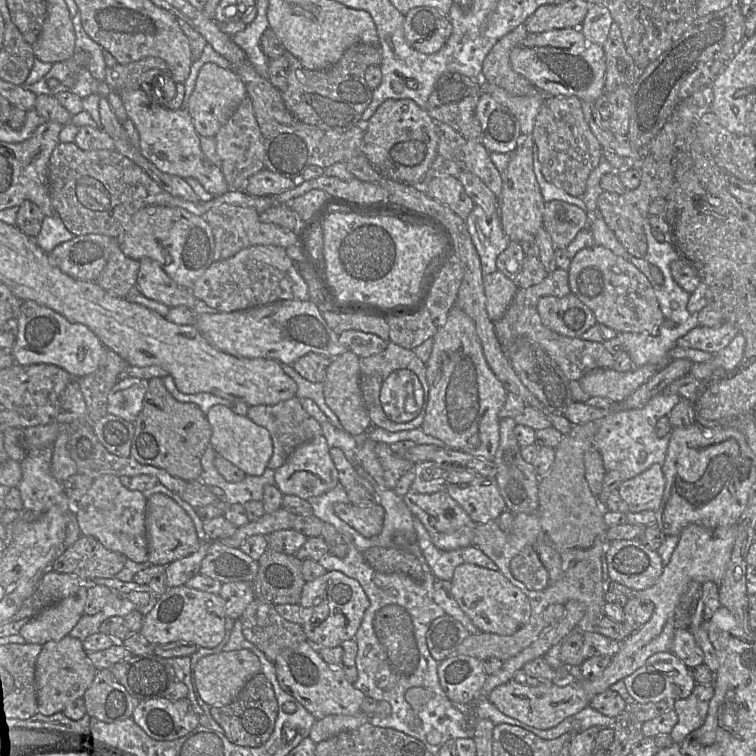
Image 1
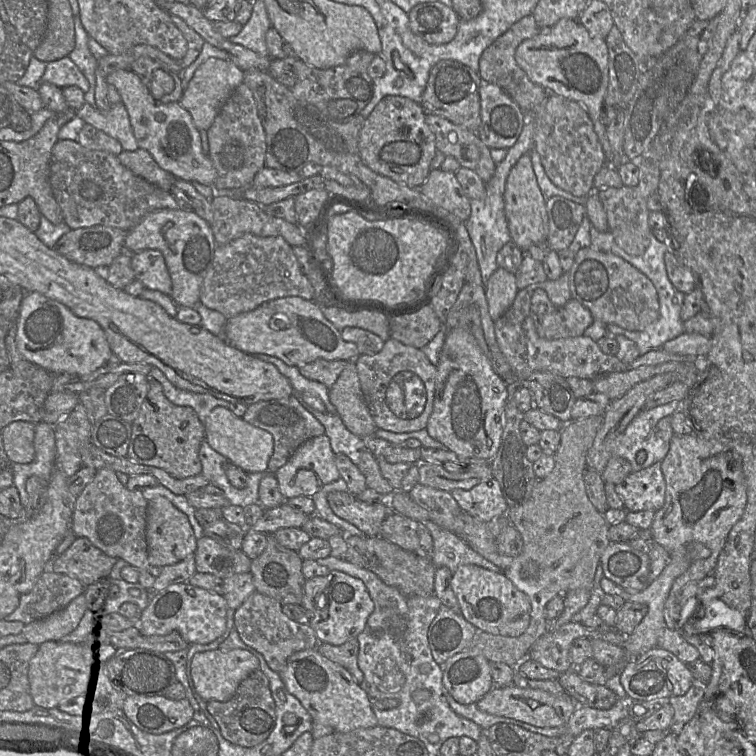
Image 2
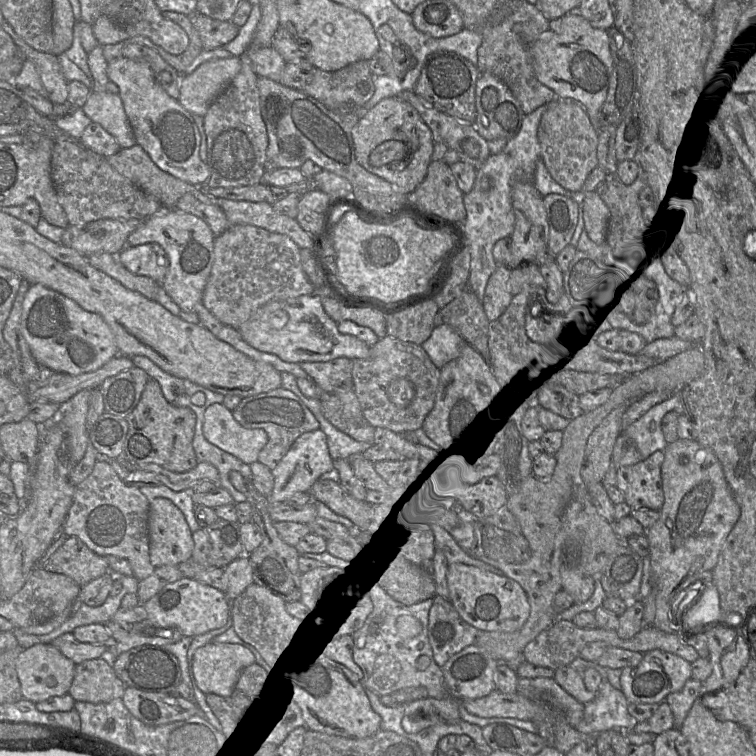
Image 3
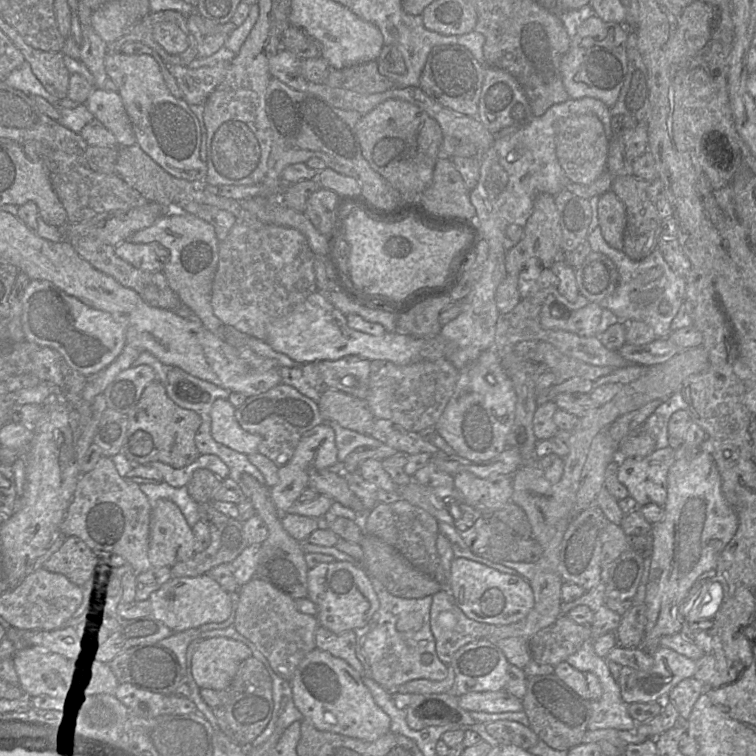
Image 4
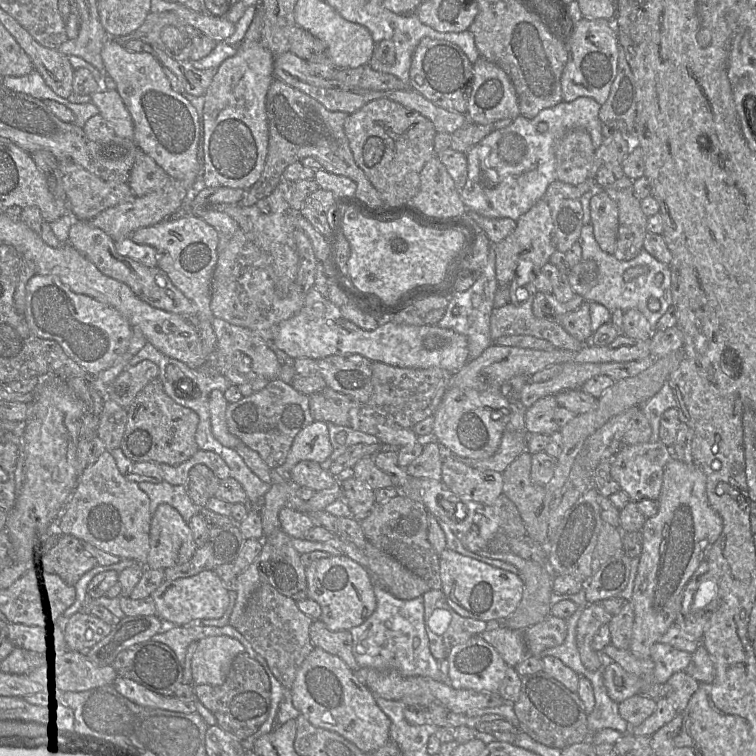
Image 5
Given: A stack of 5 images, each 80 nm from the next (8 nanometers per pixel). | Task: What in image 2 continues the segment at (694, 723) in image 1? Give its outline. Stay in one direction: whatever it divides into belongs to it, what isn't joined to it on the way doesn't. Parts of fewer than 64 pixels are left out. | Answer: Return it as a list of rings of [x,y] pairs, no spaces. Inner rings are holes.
[[[694,679],[687,693],[669,698],[669,702],[674,709],[674,717],[668,731],[679,735],[686,723],[697,713],[706,686],[707,683]]]

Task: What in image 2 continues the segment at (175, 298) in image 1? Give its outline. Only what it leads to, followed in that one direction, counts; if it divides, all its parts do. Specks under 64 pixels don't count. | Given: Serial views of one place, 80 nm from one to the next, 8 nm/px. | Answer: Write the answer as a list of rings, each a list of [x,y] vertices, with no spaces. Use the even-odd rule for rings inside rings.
[[[146,249],[131,254],[131,267],[135,279],[145,288],[171,294],[172,282],[163,254],[159,250]]]

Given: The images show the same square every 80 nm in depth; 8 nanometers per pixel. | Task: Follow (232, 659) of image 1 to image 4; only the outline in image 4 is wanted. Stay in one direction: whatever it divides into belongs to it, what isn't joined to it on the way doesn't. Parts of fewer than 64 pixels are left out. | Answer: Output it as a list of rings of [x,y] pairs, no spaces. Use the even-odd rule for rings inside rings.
[[[204,639],[193,655],[192,674],[200,688],[222,690],[231,683],[239,664],[251,656],[251,650],[240,641]]]

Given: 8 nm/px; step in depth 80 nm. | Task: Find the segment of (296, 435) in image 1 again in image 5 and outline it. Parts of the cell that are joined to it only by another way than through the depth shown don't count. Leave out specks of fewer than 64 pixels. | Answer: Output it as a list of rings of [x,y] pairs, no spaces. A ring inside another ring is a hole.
[[[280,379],[270,381],[264,389],[250,396],[228,403],[226,409],[229,431],[258,452],[272,470],[286,461],[296,435],[313,421],[309,396],[296,391]]]

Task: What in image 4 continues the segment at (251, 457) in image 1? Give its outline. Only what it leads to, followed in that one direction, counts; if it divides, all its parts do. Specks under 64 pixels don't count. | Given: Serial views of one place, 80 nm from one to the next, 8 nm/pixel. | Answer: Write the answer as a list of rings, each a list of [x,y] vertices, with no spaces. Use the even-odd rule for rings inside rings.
[[[216,399],[211,406],[211,435],[213,439],[245,455],[258,453],[262,436],[246,432],[235,418],[235,407],[227,399]]]

